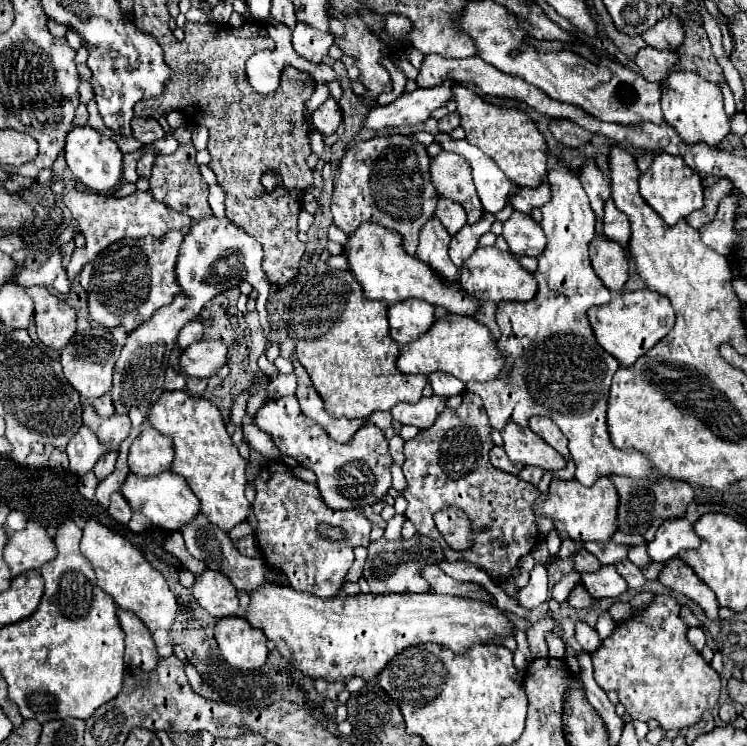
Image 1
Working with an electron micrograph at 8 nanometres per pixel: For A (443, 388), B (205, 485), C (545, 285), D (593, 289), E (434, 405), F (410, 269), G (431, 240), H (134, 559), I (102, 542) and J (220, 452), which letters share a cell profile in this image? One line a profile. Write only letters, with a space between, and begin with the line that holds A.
A
B J
C D
E
F
G
H I

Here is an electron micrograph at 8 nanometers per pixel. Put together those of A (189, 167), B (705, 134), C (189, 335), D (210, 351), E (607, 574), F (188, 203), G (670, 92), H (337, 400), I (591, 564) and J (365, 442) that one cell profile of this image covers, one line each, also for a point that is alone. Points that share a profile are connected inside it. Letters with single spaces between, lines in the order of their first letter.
A F
B G
C
D
E
H
I
J

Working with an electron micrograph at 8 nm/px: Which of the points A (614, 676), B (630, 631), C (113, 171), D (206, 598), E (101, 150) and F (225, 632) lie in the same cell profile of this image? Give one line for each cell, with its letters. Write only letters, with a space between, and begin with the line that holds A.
A B
C E
D
F

